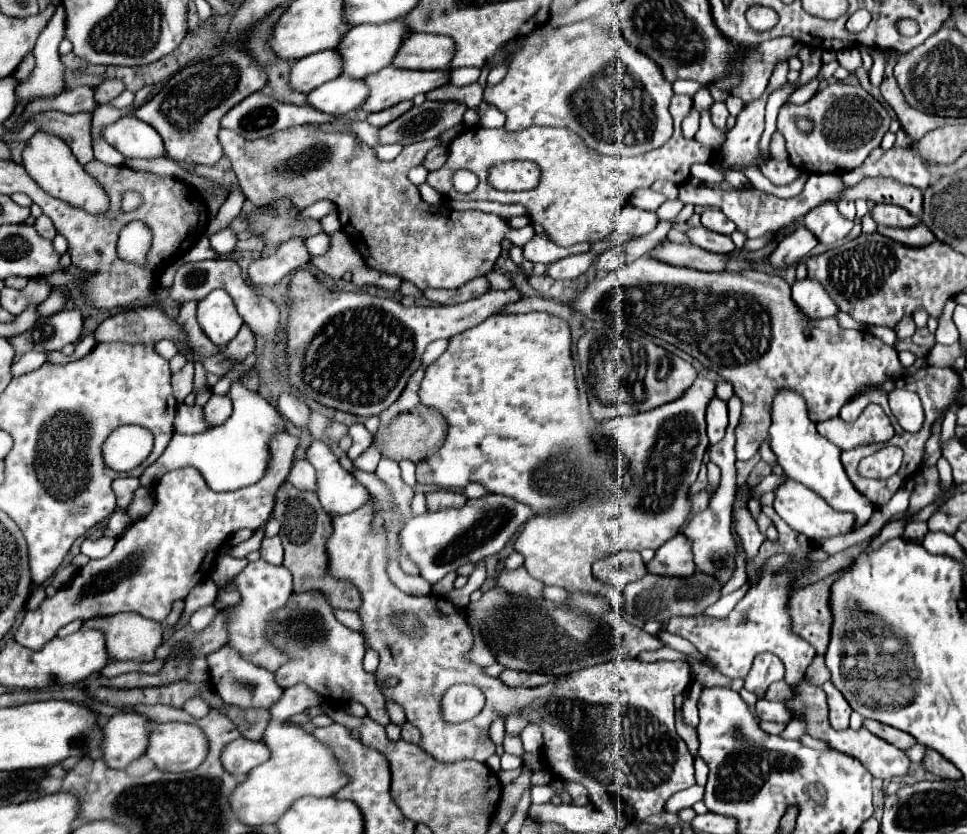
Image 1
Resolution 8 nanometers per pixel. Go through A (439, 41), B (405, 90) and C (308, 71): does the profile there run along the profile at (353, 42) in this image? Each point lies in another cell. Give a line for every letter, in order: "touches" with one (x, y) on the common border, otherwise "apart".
A: touches (399, 47)
B: touches (378, 70)
C: touches (341, 61)

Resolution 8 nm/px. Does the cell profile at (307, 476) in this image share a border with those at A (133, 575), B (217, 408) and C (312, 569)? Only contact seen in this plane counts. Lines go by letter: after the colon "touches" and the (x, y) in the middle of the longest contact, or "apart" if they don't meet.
A: touches (289, 471)
B: apart
C: touches (299, 489)

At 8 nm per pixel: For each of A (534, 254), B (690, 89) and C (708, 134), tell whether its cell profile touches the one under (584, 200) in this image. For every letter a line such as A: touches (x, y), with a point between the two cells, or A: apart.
A: touches (566, 245)
B: touches (684, 94)
C: touches (705, 143)

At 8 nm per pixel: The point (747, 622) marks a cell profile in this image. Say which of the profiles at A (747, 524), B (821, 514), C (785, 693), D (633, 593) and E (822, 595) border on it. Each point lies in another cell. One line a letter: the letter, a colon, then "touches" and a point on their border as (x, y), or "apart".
A: touches (757, 551)
B: touches (791, 527)
C: touches (787, 683)
D: touches (682, 615)
E: touches (792, 625)

